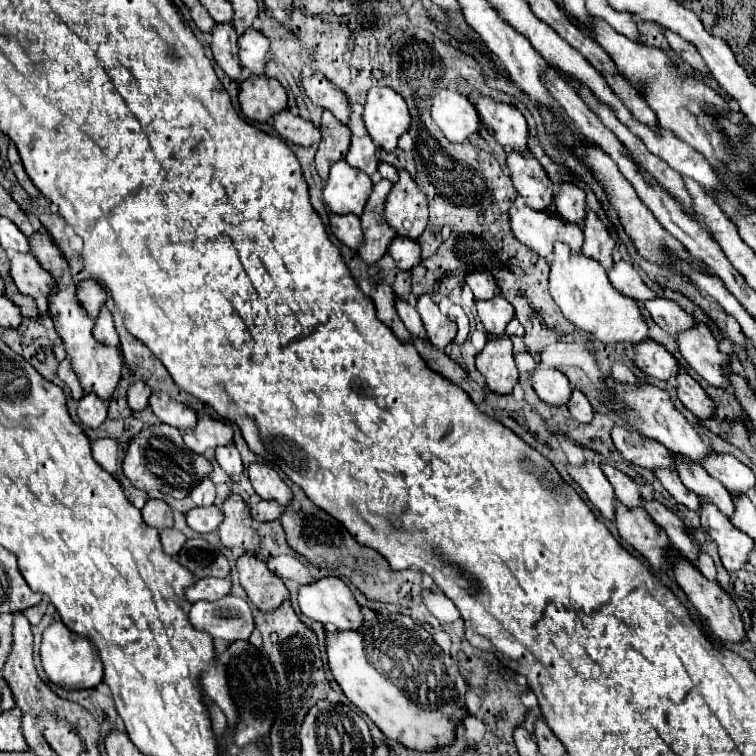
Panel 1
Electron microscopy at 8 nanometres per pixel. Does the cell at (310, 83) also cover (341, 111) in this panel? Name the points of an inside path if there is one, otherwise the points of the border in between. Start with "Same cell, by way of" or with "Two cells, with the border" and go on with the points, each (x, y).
Same cell, by way of (320, 88), (330, 94)

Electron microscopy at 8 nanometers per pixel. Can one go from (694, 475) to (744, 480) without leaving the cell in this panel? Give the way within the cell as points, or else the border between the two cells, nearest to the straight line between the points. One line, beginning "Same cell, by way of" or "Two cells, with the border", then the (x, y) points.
Two cells, with the border (703, 465), (703, 468), (713, 478), (716, 478), (716, 481), (721, 482), (725, 486), (728, 493), (731, 493), (735, 500)

